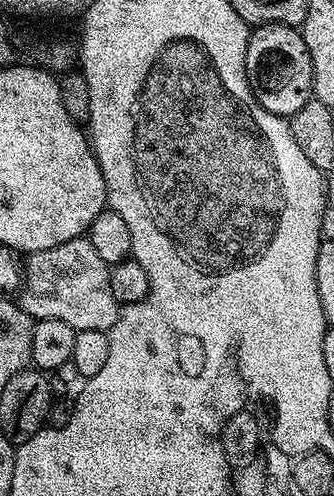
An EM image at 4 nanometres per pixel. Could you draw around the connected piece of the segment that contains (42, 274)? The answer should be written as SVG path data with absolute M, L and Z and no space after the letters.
M87 237L71 239L54 249L29 254L27 259L24 296L19 296L18 302L33 320L66 321L66 325L76 332L94 329L105 333L120 320L122 304L110 289L109 264L98 257Z

